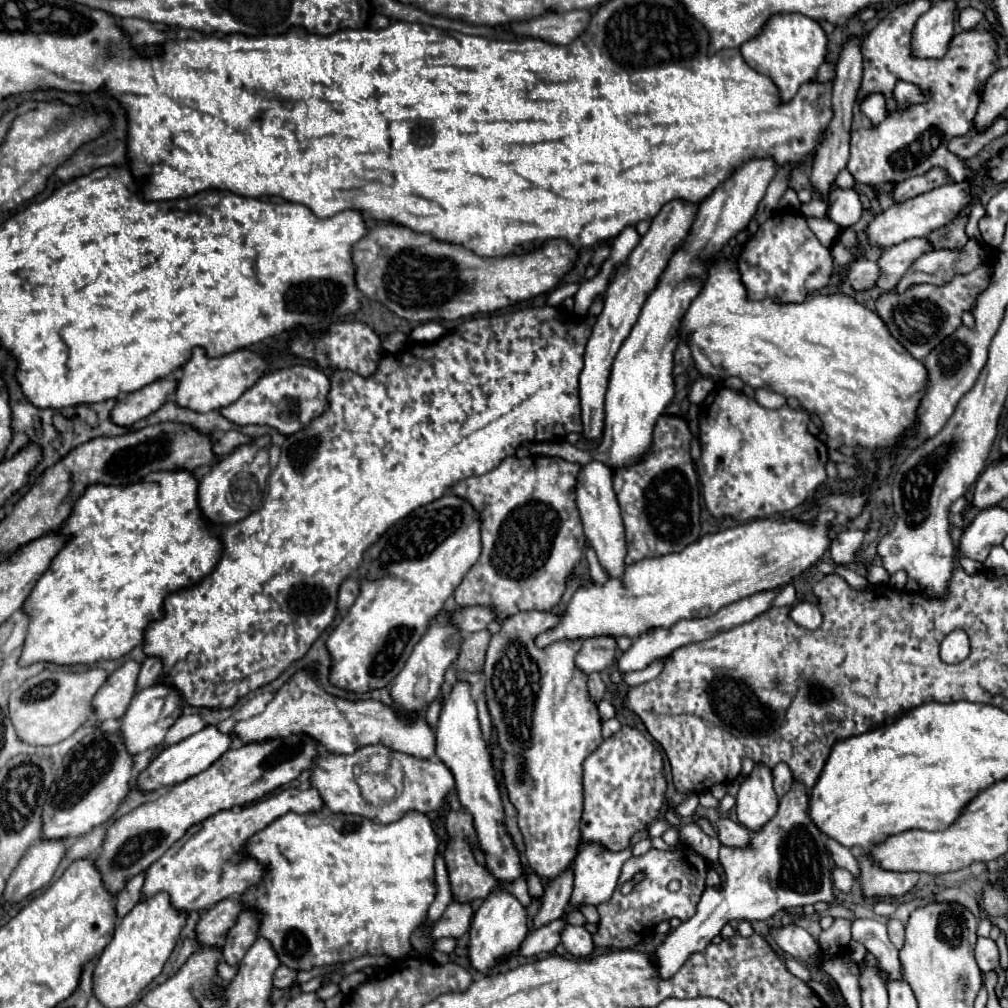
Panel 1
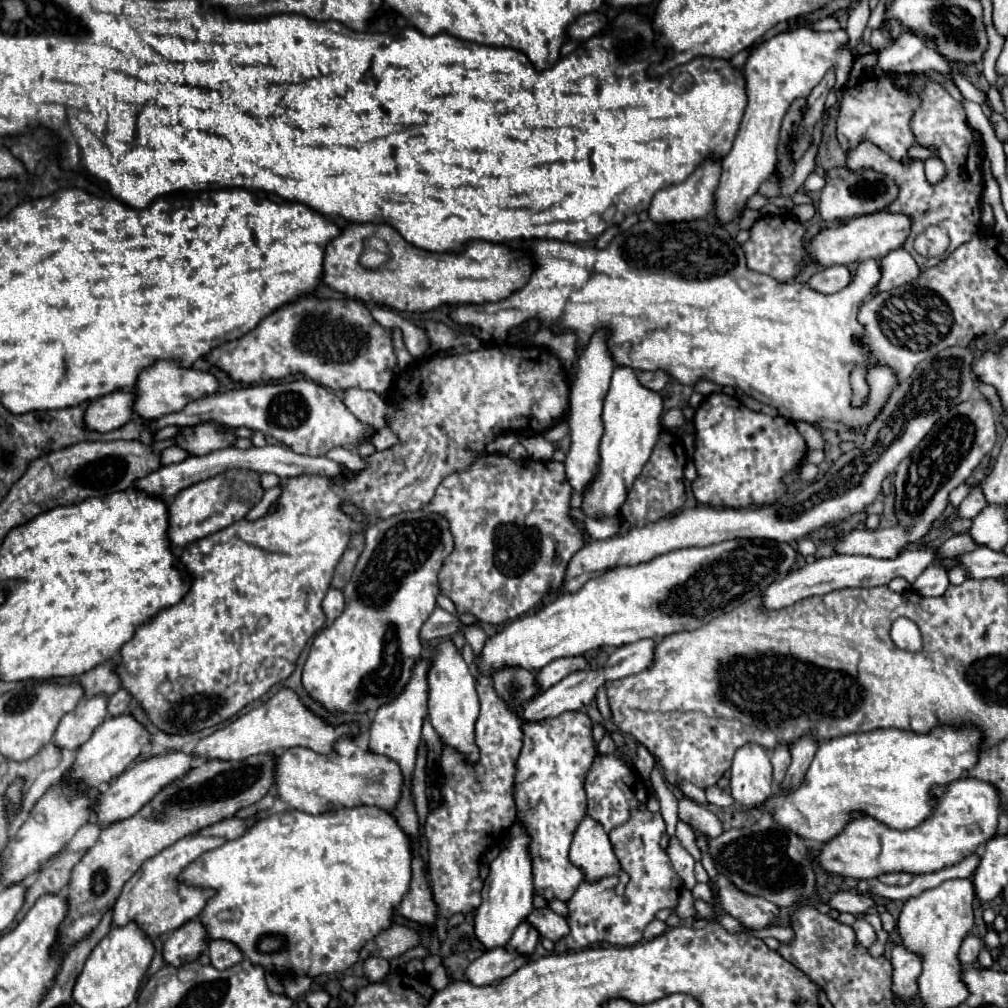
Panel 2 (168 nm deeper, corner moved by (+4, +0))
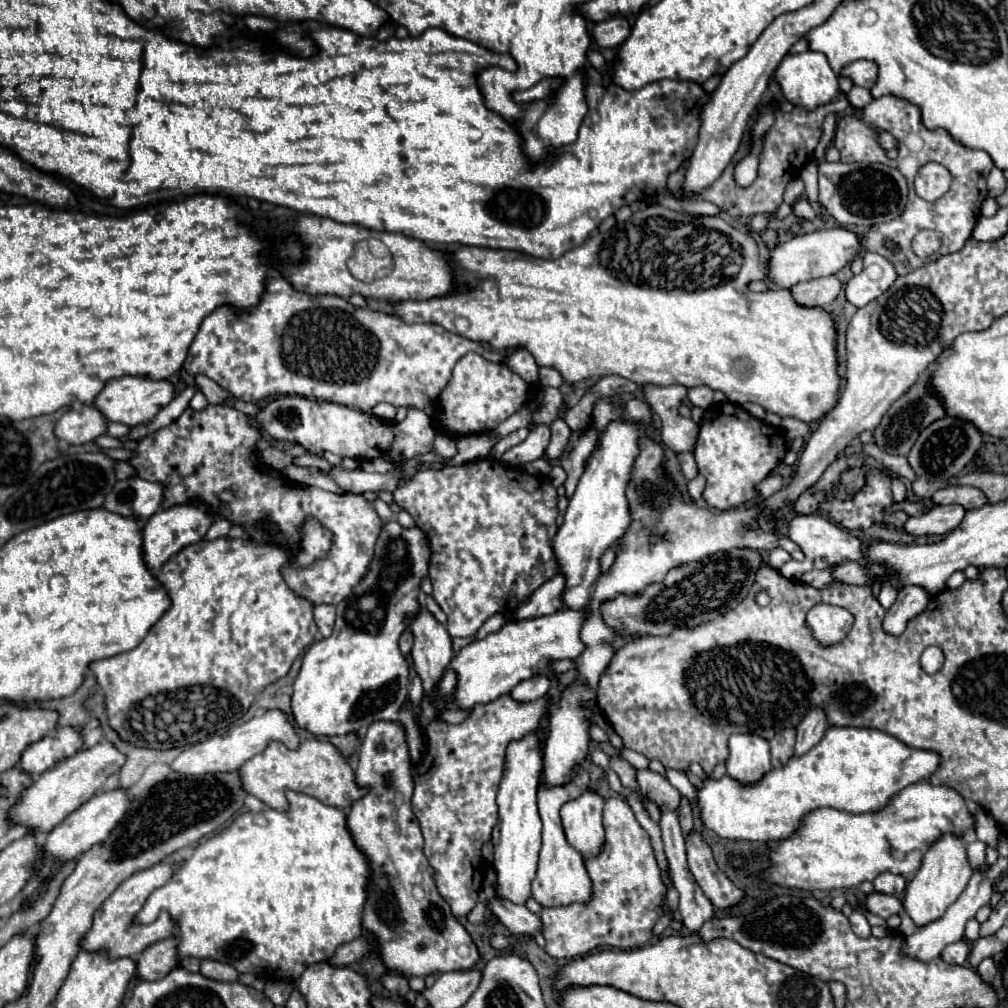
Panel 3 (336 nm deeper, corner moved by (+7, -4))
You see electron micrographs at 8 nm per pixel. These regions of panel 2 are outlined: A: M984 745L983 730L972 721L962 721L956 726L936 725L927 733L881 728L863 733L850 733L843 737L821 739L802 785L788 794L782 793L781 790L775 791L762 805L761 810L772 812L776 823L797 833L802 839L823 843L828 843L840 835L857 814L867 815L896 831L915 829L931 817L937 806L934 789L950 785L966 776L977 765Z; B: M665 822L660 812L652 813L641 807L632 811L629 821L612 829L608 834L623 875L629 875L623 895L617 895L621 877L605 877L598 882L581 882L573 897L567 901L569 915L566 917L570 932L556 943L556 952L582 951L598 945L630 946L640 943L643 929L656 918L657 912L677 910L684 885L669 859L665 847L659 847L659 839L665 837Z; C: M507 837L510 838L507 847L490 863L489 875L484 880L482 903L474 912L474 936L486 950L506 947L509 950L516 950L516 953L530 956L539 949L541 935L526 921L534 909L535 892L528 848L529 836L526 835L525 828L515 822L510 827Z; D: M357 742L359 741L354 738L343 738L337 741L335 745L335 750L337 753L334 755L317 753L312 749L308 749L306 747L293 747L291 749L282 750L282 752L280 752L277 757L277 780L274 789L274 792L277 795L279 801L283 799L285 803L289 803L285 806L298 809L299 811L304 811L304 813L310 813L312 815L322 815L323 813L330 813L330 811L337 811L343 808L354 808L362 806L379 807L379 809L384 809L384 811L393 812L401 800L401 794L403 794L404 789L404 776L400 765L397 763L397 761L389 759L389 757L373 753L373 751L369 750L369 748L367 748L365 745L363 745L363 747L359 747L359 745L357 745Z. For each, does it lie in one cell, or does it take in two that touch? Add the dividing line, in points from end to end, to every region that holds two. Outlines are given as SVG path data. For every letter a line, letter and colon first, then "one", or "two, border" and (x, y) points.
A: one
B: one
C: two, border (525, 921), (523, 920), (514, 929), (506, 946)
D: one

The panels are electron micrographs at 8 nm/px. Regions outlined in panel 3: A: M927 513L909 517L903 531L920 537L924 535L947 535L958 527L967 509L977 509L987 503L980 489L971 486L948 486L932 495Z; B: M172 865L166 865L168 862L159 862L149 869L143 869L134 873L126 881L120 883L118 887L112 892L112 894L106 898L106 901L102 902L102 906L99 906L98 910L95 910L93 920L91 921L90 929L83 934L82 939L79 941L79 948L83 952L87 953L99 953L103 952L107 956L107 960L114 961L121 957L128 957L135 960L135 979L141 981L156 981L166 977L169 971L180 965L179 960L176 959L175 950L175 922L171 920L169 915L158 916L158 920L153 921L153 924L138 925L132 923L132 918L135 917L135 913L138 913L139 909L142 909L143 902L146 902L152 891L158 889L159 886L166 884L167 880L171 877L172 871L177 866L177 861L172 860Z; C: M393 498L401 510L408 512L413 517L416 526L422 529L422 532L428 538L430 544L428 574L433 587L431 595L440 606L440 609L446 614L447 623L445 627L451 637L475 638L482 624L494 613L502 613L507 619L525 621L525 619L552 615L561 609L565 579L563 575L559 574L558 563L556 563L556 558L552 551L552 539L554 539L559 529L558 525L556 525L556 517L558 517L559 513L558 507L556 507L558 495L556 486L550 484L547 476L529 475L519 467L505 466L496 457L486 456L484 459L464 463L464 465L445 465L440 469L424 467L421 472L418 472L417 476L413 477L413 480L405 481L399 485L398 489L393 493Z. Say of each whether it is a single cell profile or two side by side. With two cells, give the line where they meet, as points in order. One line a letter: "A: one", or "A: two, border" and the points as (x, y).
A: two, border (932, 504), (958, 503), (966, 509)
B: two, border (173, 935), (171, 934), (149, 944), (135, 959)
C: two, border (558, 574), (546, 580), (524, 600), (511, 613), (512, 618)

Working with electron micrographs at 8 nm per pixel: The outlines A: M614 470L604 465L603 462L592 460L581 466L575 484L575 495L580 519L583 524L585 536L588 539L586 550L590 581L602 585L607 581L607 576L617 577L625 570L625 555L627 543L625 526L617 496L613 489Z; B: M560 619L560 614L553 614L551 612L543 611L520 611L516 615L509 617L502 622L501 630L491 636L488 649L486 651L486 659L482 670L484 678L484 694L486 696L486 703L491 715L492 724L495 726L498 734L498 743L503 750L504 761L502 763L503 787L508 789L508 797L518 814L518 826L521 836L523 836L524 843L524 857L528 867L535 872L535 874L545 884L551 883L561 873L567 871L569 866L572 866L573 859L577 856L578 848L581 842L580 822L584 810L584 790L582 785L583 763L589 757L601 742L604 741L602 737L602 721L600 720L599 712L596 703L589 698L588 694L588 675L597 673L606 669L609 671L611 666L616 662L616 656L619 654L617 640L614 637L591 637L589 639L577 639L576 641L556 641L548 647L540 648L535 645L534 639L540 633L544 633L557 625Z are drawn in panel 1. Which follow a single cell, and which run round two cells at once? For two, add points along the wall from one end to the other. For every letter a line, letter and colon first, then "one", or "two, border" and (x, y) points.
A: two, border (588, 544), (591, 545), (598, 562), (607, 575)
B: two, border (582, 640), (573, 660), (574, 664), (587, 676)

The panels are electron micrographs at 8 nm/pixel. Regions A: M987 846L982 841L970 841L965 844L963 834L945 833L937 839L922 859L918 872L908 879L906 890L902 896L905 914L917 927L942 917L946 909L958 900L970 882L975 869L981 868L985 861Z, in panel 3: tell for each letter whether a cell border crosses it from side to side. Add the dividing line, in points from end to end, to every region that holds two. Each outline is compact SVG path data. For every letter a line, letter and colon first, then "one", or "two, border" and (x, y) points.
A: two, border (966, 844), (967, 858), (969, 864), (974, 869)

